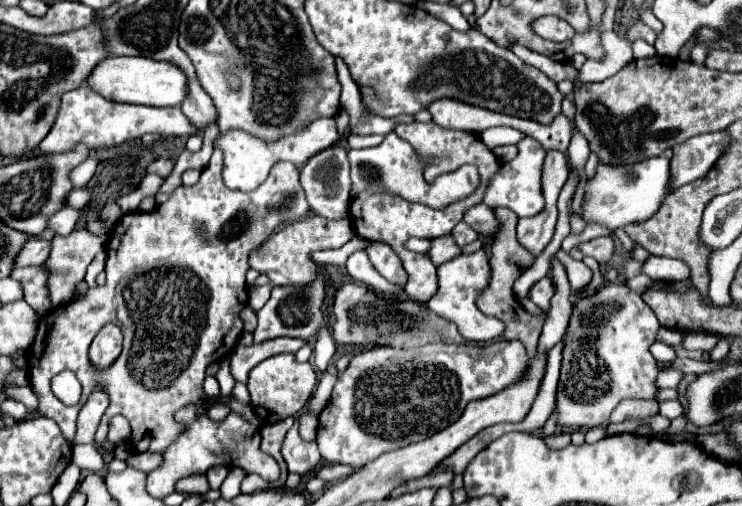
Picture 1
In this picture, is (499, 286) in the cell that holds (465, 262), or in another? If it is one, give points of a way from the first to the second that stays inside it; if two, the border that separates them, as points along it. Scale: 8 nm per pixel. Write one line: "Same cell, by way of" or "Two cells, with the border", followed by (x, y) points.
Two cells, with the border (489, 253), (492, 268), (490, 284), (487, 291), (484, 291), (484, 294), (479, 298), (477, 304), (483, 314), (495, 317), (505, 326)

